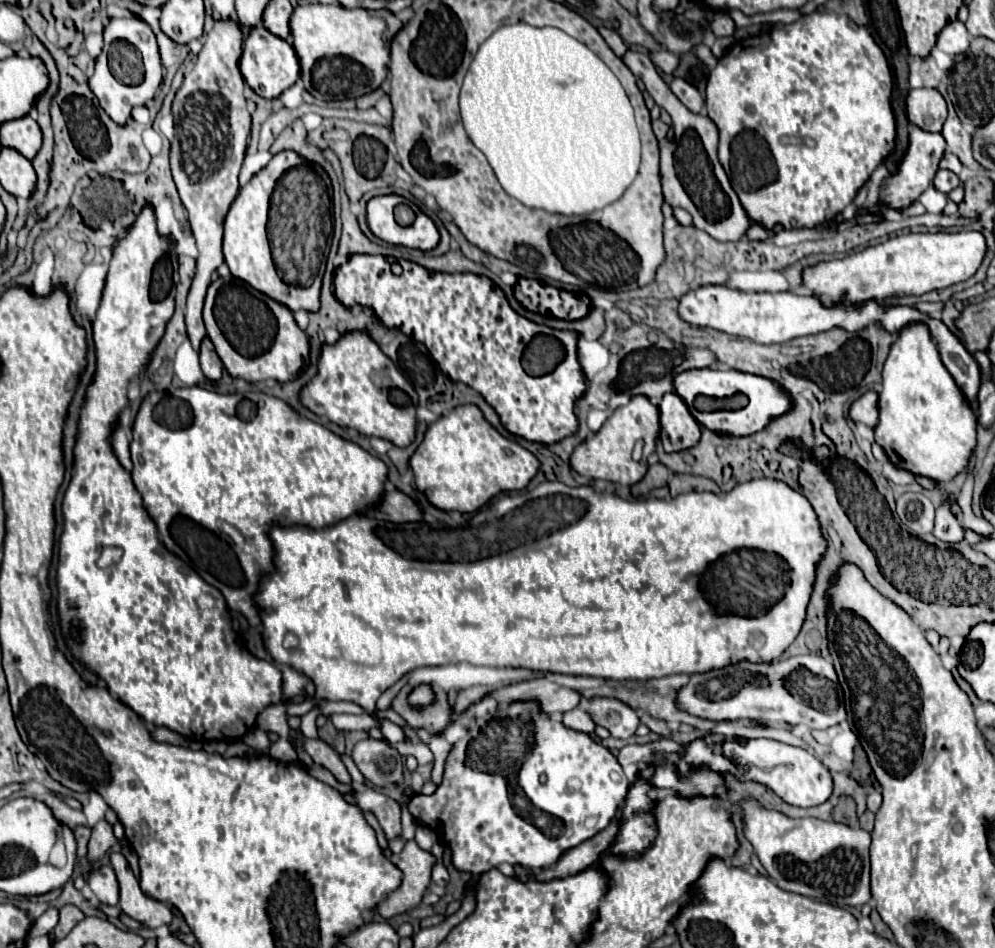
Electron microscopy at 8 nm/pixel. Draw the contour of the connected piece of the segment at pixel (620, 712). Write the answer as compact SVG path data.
M595 698L591 700L589 714L597 726L611 732L613 738L629 738L639 726L637 712L615 698Z

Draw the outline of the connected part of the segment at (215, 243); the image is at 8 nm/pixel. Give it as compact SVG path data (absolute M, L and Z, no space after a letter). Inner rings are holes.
M215 22L193 68L185 74L185 82L175 94L173 102L175 140L171 146L171 170L181 202L189 214L189 224L199 250L197 270L185 310L187 334L195 350L199 350L199 344L205 336L205 324L201 316L203 302L213 272L223 264L223 220L239 190L237 178L251 130L251 116L247 112L243 76L239 70L241 38L243 34L237 28L237 22Z

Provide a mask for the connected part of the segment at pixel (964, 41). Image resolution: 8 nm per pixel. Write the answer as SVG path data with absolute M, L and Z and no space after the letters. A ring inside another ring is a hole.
M963 22L947 24L941 30L941 36L937 36L937 48L947 54L963 54L971 44L971 34Z

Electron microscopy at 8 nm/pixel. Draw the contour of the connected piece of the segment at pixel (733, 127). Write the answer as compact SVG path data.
M813 12L801 16L797 22L775 26L759 36L735 42L709 72L705 104L707 115L719 130L719 160L731 176L731 184L735 186L747 216L767 230L777 224L785 230L799 230L819 228L823 222L829 222L843 212L873 170L895 148L891 90L893 78L883 50L863 26L857 26L843 12Z

